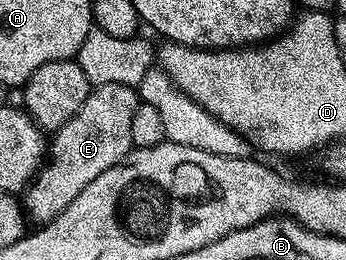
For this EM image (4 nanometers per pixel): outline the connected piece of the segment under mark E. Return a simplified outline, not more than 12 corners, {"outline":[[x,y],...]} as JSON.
{"outline":[[135,86],[91,88],[53,130],[24,190],[31,222],[60,215],[132,148]]}

